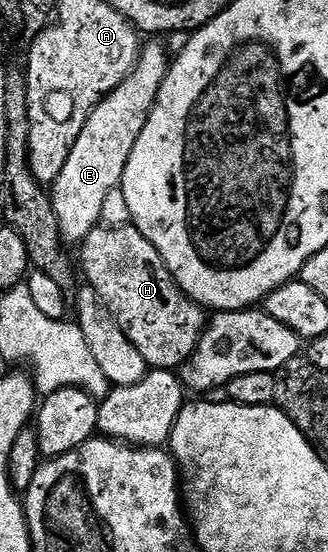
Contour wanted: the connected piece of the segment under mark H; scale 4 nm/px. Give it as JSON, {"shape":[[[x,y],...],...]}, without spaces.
{"shape":[[[130,223],[92,229],[79,249],[79,269],[89,280],[88,288],[97,292],[149,368],[180,370],[205,332],[207,317],[200,305],[182,293],[155,246]]]}

